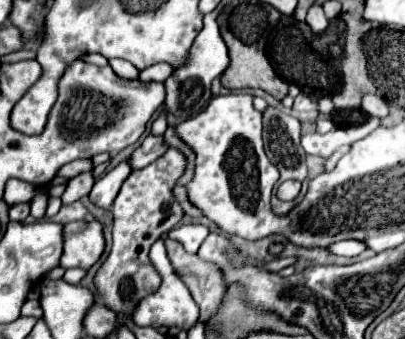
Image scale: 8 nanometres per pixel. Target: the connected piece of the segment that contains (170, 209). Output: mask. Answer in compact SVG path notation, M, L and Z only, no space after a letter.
M168 149L154 163L146 165L144 169L132 171L132 175L128 175L122 183L118 197L114 199L112 249L98 273L94 275L94 285L100 299L104 299L104 307L114 311L116 315L126 315L130 323L134 307L144 299L144 295L152 295L162 283L158 271L154 271L154 265L148 259L148 251L150 245L164 233L172 231L184 215L172 195L172 187L176 185L176 179L184 173L184 167L186 157L176 149Z

